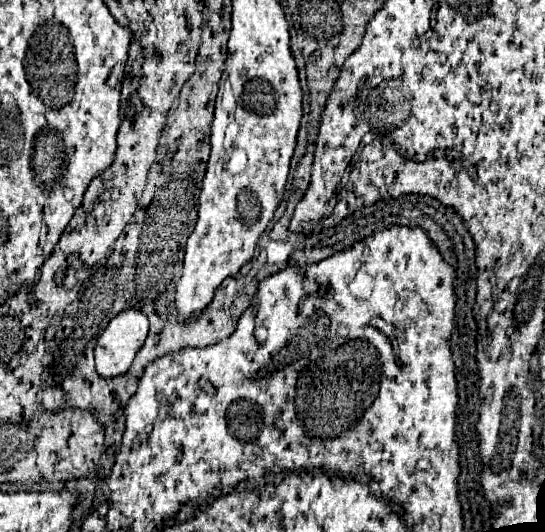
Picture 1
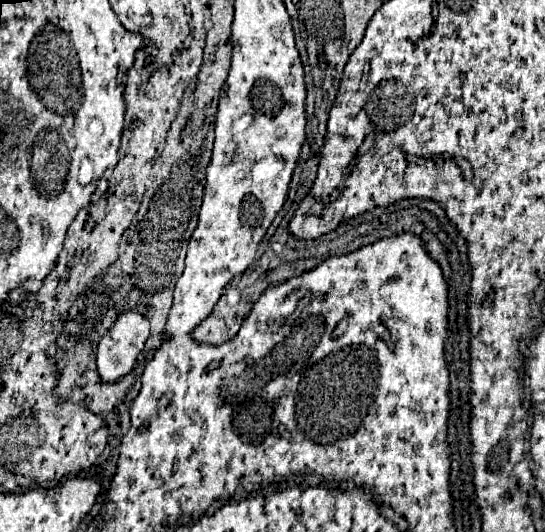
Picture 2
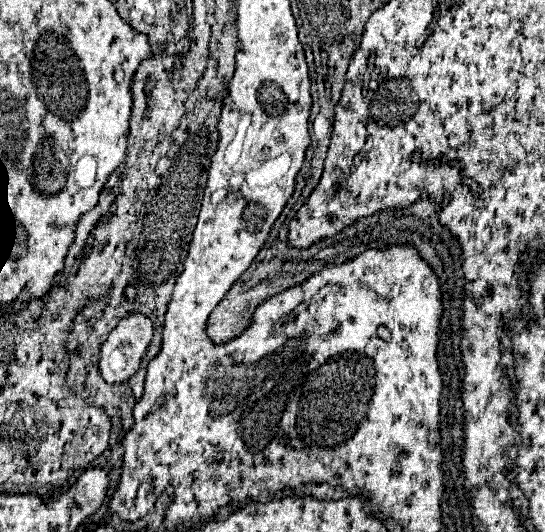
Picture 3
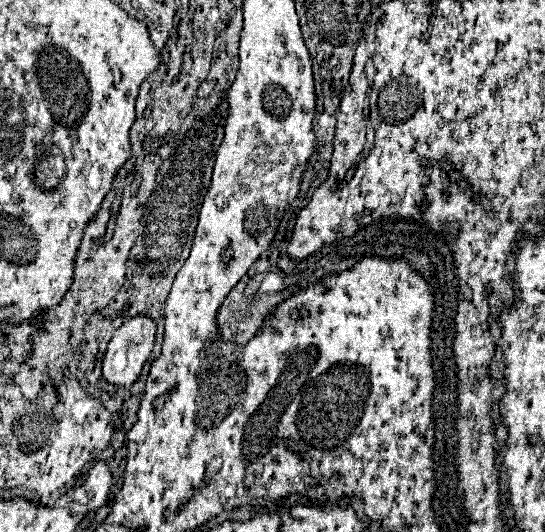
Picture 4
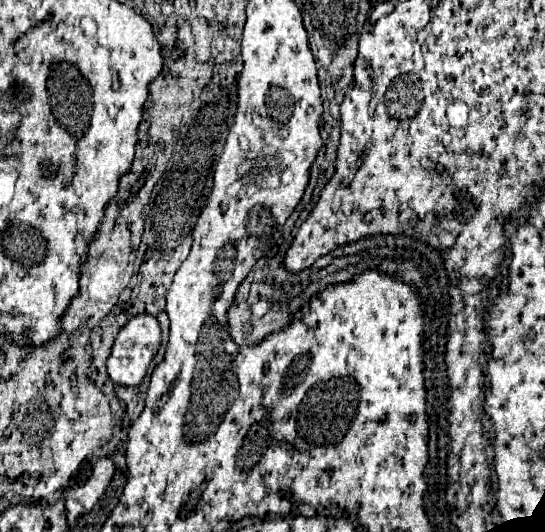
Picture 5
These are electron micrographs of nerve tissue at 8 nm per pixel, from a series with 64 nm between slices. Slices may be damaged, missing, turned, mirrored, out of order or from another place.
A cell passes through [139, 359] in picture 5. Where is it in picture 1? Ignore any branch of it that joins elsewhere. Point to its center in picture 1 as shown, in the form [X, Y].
[117, 349]

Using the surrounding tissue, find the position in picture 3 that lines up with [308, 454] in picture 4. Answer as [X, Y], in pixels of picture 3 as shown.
[308, 454]

